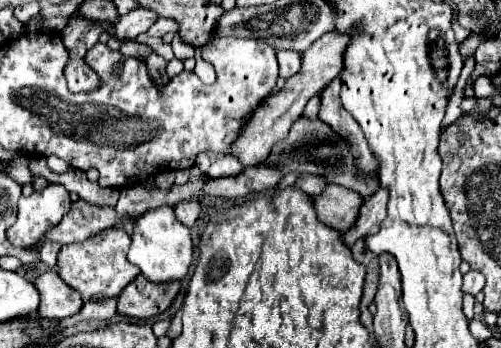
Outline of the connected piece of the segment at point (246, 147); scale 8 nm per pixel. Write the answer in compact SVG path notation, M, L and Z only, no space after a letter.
M329 31L325 35L321 35L321 39L317 39L301 57L301 69L299 73L295 73L293 77L287 79L285 87L277 93L277 95L269 95L261 107L255 111L253 119L247 123L247 127L243 129L241 137L237 139L237 143L233 145L233 155L239 157L239 161L245 167L253 167L259 165L271 151L273 143L279 139L285 139L285 135L289 133L289 127L293 125L293 121L303 113L307 101L313 95L319 95L339 73L343 67L343 53L345 47L349 45L349 35L337 35L337 31Z

